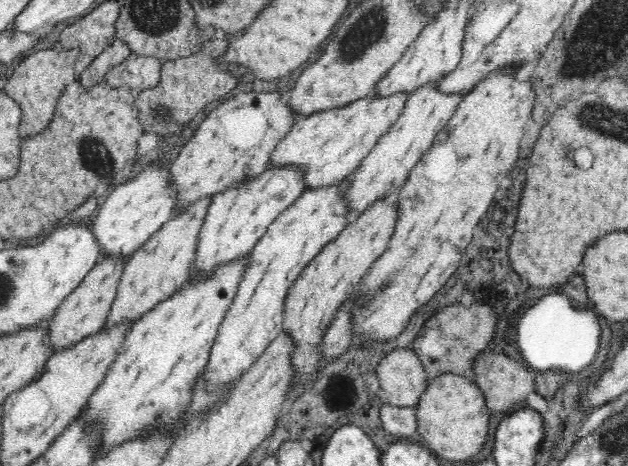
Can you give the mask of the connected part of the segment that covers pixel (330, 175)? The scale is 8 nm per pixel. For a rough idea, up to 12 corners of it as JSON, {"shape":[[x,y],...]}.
{"shape":[[409,92],[298,117],[272,154],[305,189],[361,166]]}

